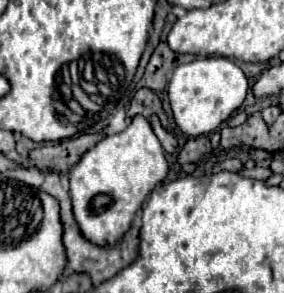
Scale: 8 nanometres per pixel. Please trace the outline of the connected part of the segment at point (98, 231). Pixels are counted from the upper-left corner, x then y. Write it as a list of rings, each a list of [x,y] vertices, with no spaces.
[[[134,116],[124,132],[100,140],[70,172],[70,196],[82,234],[98,246],[120,242],[132,226],[136,212],[166,174],[168,160],[160,140],[144,116]]]

